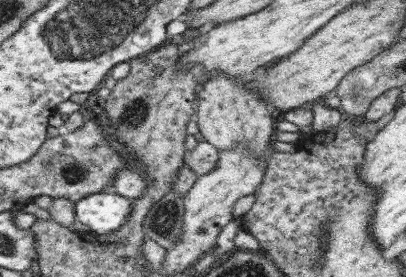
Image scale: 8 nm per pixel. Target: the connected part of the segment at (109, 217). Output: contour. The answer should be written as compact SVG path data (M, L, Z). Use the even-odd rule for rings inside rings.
M106 190L80 198L75 204L77 221L98 235L116 231L133 210L131 199Z

